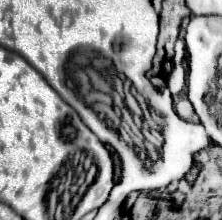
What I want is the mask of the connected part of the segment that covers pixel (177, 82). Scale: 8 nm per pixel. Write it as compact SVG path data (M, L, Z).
M177 63L177 65L173 67L169 79L167 79L167 85L169 85L169 89L171 89L173 95L177 95L177 93L185 87L183 81L185 81L185 69L183 69L183 63Z

